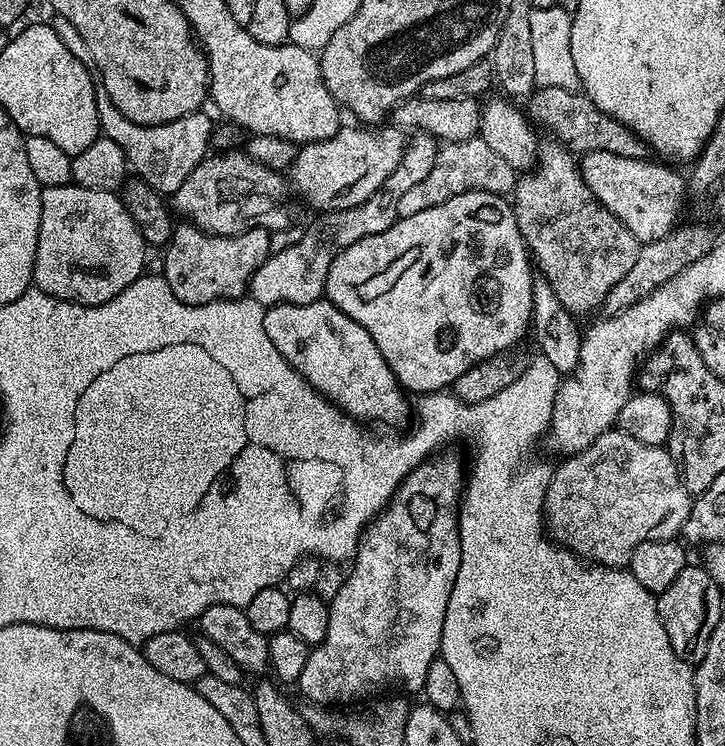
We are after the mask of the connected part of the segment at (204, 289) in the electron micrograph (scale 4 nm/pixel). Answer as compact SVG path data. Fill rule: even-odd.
M187 222L173 227L164 252L162 275L184 304L212 304L216 300L239 300L248 291L252 275L273 251L273 237L265 228L246 230L237 236L211 236Z

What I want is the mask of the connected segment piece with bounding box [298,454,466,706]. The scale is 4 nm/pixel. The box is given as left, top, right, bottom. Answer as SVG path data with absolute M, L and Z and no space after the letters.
M436 454L431 458L424 461L423 464L418 465L418 467L413 470L410 475L401 482L400 485L396 488L396 493L389 499L388 505L383 508L380 512L379 516L376 517L375 520L372 521L371 524L368 525L367 528L364 529L363 536L360 537L357 545L356 545L356 554L354 559L351 561L350 567L352 567L352 573L349 571L347 575L344 577L344 585L341 590L338 591L338 596L332 600L331 603L328 604L328 617L330 618L330 626L326 629L326 638L322 641L319 646L313 647L311 651L308 653L308 657L306 658L306 666L302 670L302 674L300 675L300 679L298 681L298 689L300 688L300 692L305 696L306 699L312 700L313 705L316 706L329 706L328 704L332 704L335 700L364 700L367 701L369 698L375 697L377 694L375 692L380 692L383 688L388 688L391 684L401 684L402 687L405 688L408 692L416 692L419 693L421 689L424 687L424 683L426 682L426 670L430 670L430 662L434 662L440 656L440 643L442 642L442 626L446 622L446 610L448 609L448 603L450 602L450 594L454 590L454 578L458 578L458 566L460 565L461 558L461 550L460 550L460 502L464 495L464 490L466 487L466 468L460 465L460 460L456 456L444 456L445 454Z

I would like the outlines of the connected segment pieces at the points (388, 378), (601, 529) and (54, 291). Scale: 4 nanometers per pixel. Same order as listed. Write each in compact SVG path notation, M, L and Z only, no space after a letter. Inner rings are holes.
M321 298L309 304L275 304L272 308L265 308L264 325L278 354L282 354L282 358L286 358L286 362L290 362L290 366L298 370L306 382L310 382L315 392L321 392L331 404L348 413L353 420L371 422L373 425L409 423L409 397L394 378L390 366L386 366L386 358L382 358L378 346L374 346L374 338L370 338L370 334L366 334L366 330L362 330L354 318L332 305L331 300Z
M606 431L581 452L559 462L546 490L544 522L548 535L581 561L601 568L624 568L642 542L673 539L683 529L692 509L693 497L680 481L680 471L667 447L646 446L625 432Z
M70 183L40 193L42 214L32 278L35 287L71 304L105 304L145 275L146 245L116 192Z

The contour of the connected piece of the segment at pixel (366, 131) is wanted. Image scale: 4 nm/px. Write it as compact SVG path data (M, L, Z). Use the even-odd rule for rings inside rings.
M395 126L355 127L341 127L330 138L303 145L286 173L295 195L297 192L305 196L309 206L317 208L317 213L350 210L366 202L366 198L384 187L386 178L394 174L394 166L402 162L406 147L405 129Z

